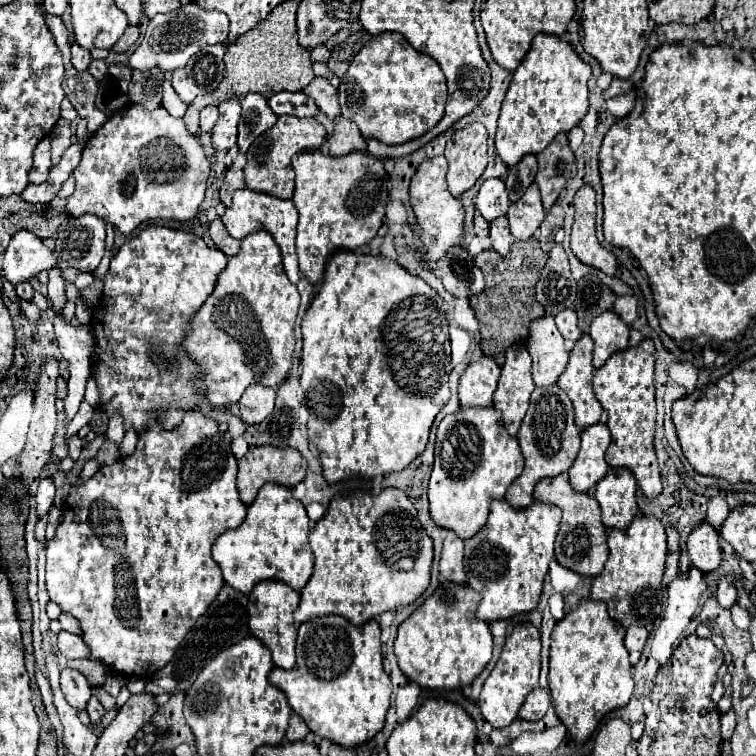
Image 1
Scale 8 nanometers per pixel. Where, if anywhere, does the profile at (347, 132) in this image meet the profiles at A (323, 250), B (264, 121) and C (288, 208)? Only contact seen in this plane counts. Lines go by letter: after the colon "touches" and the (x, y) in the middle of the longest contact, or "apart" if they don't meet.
A: touches (348, 153)
B: apart
C: apart

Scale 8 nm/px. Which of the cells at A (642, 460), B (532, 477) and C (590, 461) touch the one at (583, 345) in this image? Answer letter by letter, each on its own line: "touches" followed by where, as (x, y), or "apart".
A: touches (593, 391)
B: touches (571, 403)
C: touches (591, 425)

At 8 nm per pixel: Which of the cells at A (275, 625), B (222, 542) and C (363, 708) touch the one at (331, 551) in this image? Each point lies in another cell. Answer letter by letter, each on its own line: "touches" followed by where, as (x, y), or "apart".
A: touches (295, 610)
B: touches (313, 562)
C: touches (336, 614)

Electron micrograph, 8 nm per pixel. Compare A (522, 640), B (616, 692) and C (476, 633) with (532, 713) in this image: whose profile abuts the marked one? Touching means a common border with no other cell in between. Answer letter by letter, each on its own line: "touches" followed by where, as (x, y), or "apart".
A: touches (525, 699)
B: touches (551, 697)
C: apart

